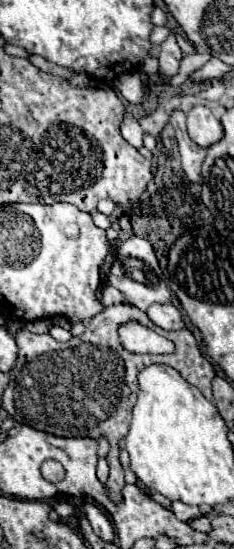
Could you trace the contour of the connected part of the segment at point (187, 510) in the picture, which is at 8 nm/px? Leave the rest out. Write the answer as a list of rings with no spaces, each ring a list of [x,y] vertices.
[[[174,501],[172,503],[172,511],[174,511],[174,515],[180,521],[186,521],[186,523],[190,523],[192,519],[196,519],[196,517],[202,515],[198,507],[192,507],[192,505],[186,505],[186,503],[180,503],[180,501]]]

